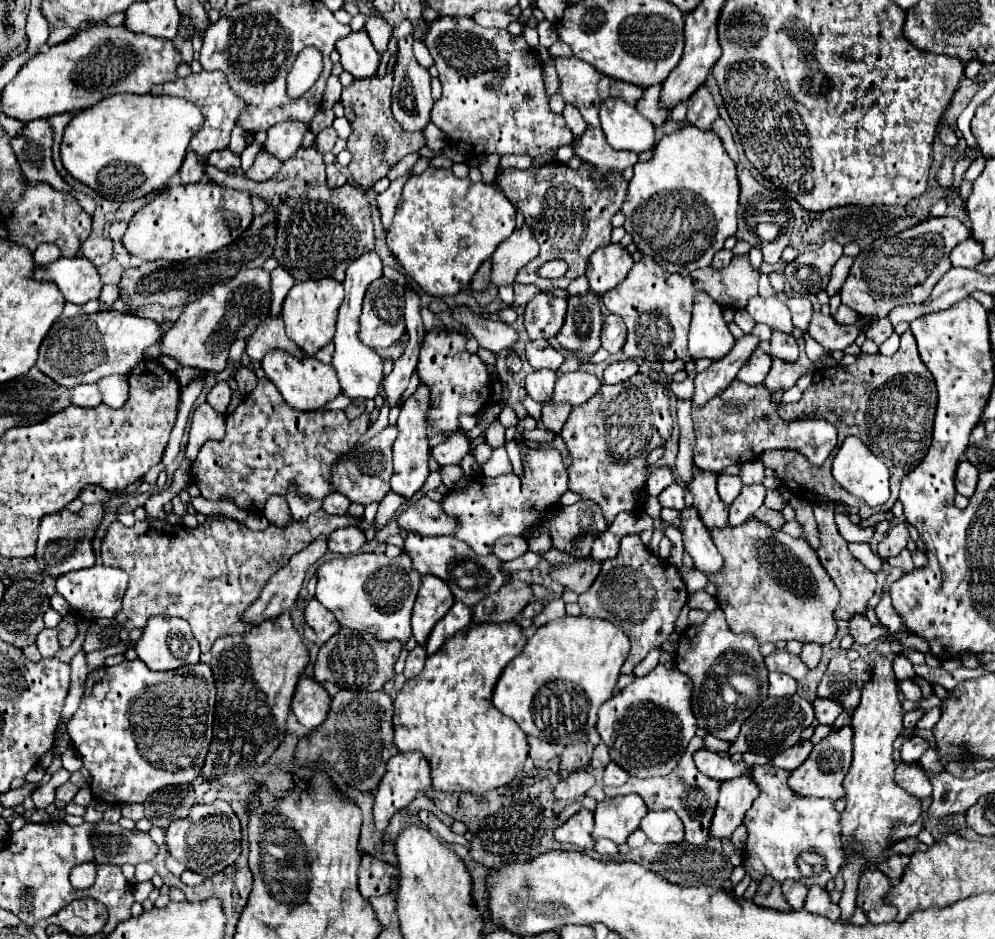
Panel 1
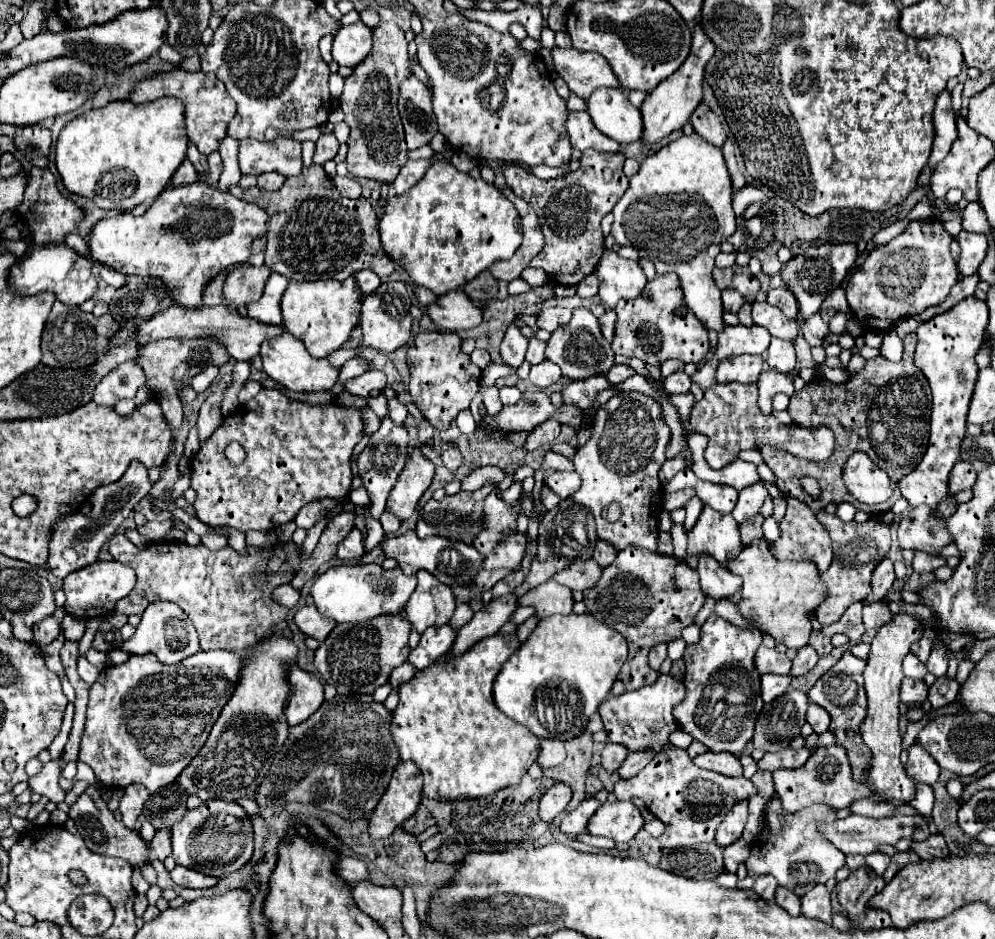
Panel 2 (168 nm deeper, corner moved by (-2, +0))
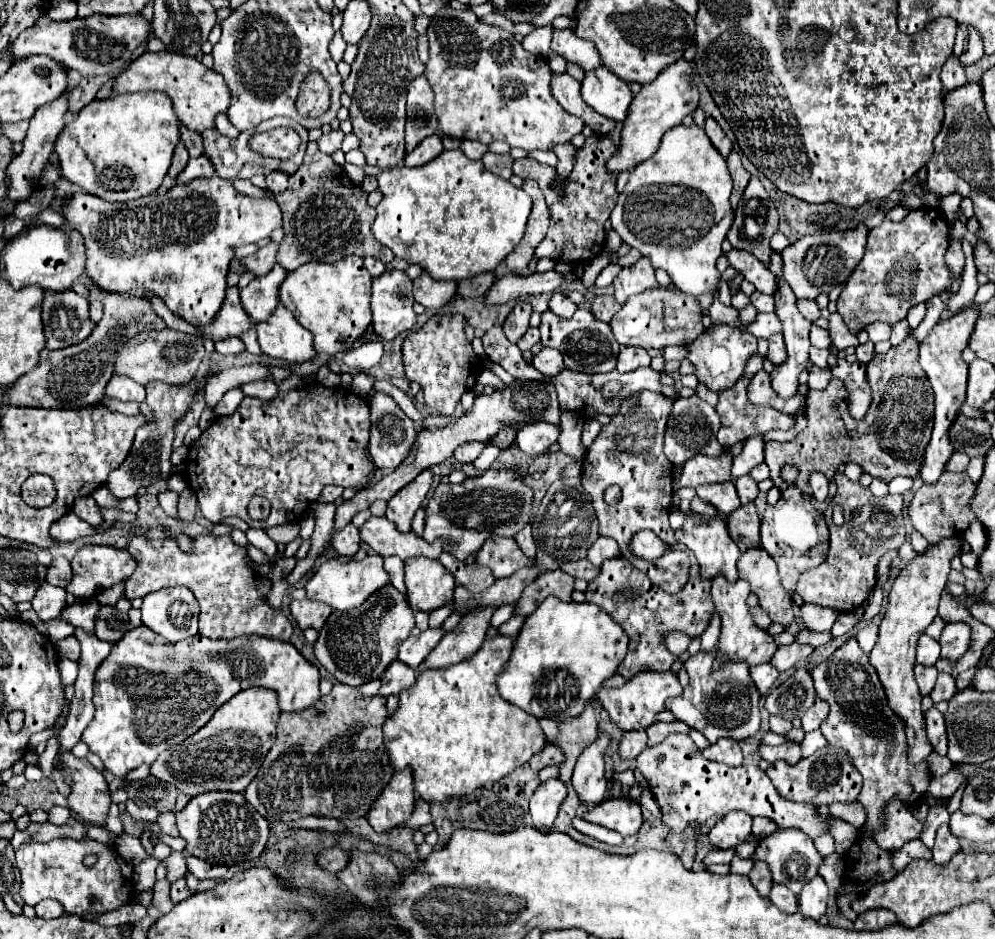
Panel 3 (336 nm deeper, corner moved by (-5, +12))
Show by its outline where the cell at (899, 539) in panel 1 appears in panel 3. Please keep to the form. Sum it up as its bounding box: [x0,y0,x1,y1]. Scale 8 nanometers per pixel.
[908,471,976,543]

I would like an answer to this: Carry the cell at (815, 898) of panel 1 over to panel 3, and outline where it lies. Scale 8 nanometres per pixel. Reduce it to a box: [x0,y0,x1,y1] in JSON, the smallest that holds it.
[798,875,828,919]

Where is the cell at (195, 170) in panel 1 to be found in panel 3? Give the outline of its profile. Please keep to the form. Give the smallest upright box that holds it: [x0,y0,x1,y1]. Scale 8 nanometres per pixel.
[168,143,190,179]

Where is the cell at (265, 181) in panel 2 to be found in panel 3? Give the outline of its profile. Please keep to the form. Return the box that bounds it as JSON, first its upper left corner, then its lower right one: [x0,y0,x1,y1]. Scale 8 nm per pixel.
[266,171,288,191]

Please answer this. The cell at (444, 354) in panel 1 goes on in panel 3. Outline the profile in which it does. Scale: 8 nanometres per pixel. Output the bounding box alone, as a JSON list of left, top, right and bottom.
[402,313,484,417]

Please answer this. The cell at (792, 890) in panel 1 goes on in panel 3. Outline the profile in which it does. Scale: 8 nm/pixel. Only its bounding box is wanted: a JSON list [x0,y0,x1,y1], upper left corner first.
[770,883,798,913]

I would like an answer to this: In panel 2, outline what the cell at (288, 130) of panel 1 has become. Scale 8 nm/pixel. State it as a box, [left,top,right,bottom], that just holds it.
[239,138,302,177]

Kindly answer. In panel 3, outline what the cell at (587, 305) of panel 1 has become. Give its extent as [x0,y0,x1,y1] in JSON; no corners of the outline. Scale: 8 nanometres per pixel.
[540,309,620,373]

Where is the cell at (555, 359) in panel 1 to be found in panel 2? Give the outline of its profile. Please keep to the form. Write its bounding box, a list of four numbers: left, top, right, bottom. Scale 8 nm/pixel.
[527,339,545,365]

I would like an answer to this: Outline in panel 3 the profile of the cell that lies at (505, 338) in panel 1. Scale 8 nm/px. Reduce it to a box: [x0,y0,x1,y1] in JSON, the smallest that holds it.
[414,273,456,309]

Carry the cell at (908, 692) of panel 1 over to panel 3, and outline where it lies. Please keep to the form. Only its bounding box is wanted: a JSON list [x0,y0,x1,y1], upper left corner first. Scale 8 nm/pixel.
[914,665,938,695]

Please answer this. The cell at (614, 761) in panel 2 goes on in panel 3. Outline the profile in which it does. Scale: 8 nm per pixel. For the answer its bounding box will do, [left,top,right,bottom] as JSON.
[618,731,646,759]

